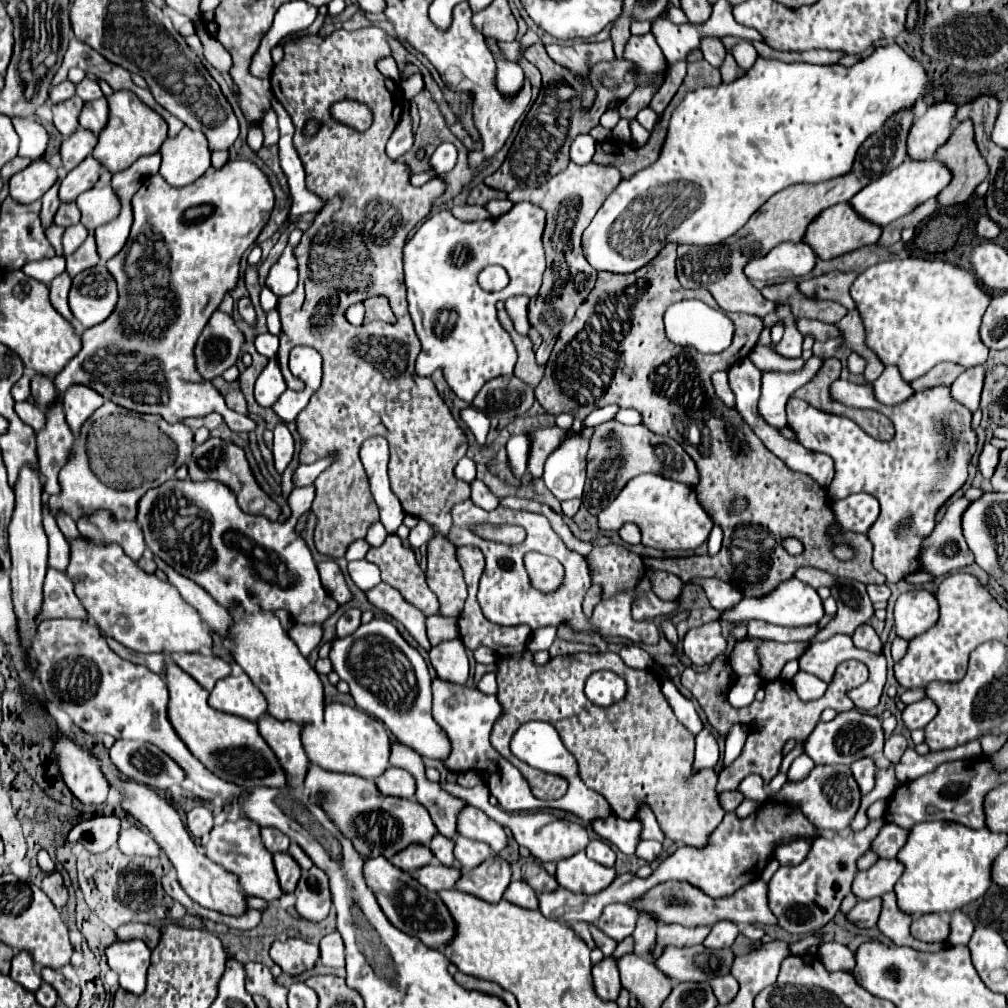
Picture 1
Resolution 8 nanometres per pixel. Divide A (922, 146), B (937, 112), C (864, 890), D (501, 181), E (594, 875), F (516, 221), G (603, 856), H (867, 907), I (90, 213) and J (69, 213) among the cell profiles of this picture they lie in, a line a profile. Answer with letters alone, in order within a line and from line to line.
A B
C
D
E
F
G
H
I
J

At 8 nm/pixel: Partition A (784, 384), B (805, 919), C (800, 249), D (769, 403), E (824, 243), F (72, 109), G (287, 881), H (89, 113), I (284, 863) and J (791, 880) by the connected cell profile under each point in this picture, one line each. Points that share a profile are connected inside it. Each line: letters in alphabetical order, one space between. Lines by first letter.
A D
B J
C
E
F
G I
H

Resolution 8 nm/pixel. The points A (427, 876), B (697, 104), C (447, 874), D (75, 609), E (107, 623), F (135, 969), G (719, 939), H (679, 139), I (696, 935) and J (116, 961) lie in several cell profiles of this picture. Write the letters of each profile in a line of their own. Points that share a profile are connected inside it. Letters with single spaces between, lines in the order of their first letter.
A C
B H
D
E
F J
G
I

